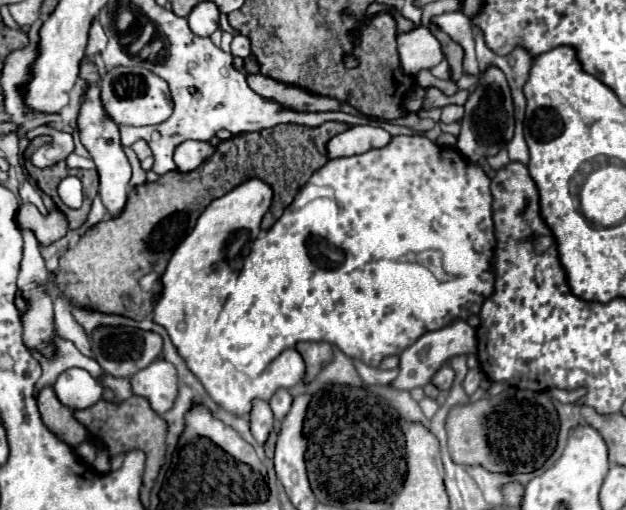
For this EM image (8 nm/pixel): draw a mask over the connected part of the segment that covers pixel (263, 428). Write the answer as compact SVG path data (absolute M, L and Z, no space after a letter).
M259 400L259 402L255 402L249 416L251 416L251 432L253 432L255 440L263 446L273 430L273 412L267 402Z

